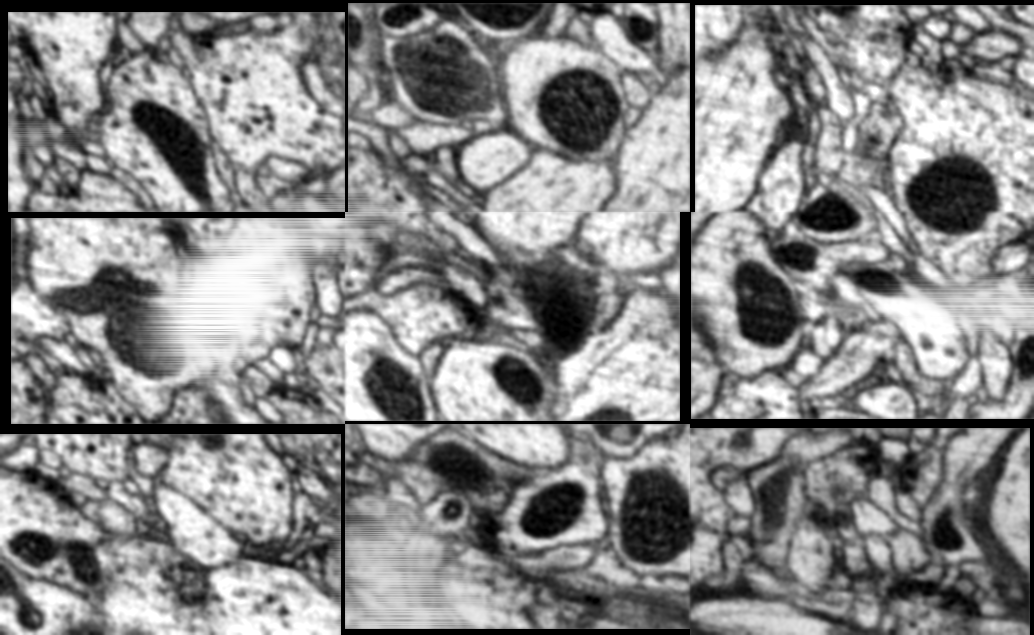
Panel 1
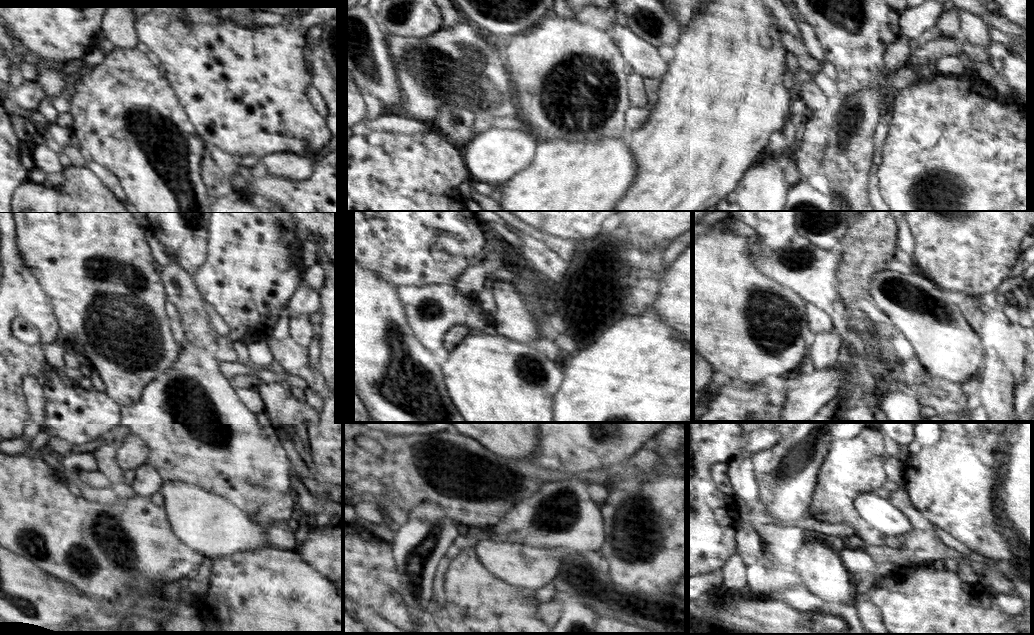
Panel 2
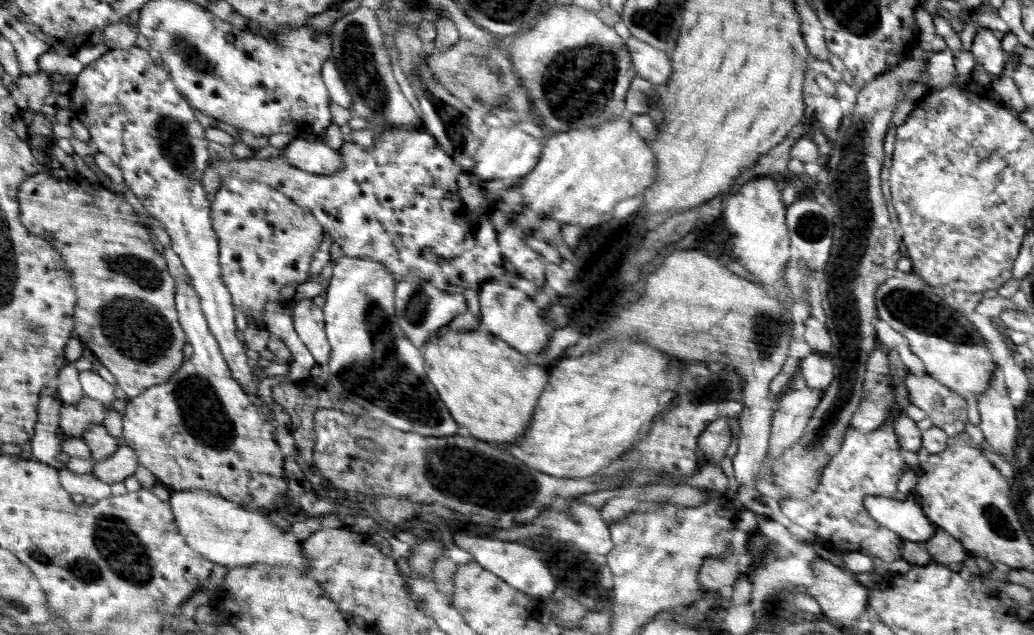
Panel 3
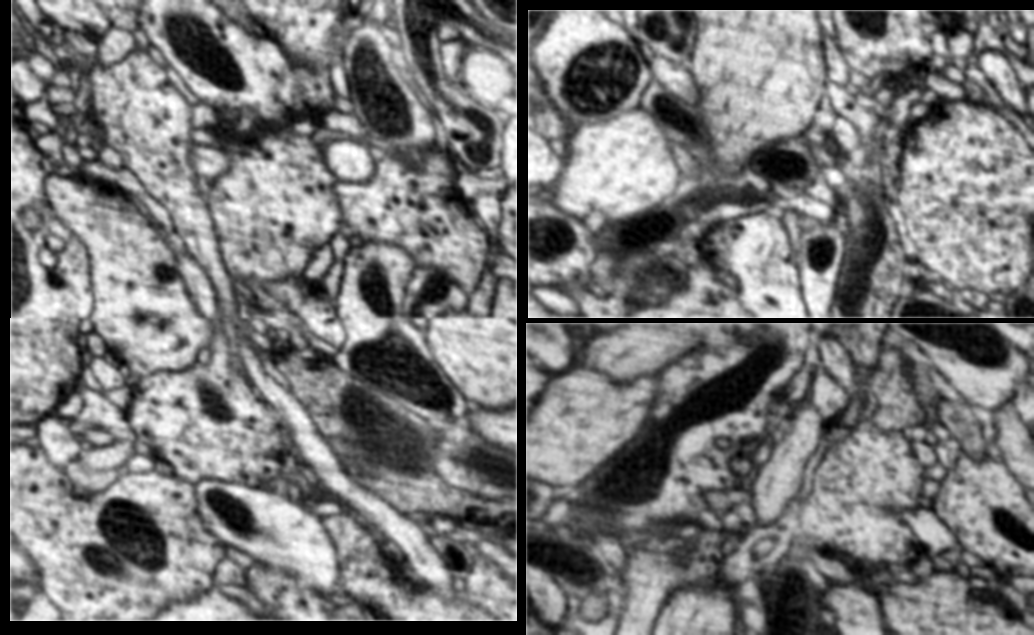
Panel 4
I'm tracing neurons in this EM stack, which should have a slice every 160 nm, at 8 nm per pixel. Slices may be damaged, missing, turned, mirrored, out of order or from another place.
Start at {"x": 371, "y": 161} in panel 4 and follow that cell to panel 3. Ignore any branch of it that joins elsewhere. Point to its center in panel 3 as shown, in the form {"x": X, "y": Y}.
{"x": 315, "y": 157}

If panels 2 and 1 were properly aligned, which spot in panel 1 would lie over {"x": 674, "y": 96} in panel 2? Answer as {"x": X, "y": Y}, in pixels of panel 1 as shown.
{"x": 674, "y": 100}

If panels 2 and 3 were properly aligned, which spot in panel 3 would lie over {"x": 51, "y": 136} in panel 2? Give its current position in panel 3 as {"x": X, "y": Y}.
{"x": 61, "y": 128}

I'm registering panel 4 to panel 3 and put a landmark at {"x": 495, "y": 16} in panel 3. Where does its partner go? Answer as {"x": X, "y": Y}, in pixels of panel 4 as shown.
{"x": 506, "y": 16}

